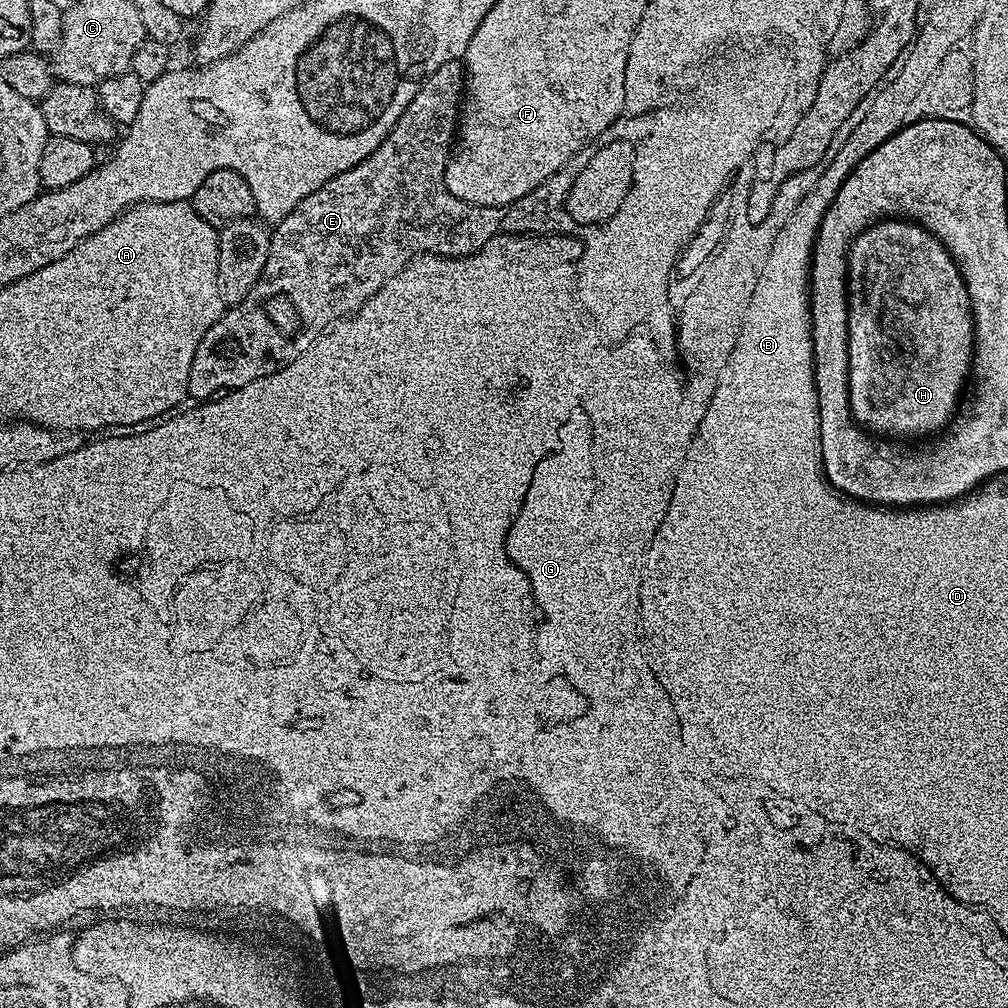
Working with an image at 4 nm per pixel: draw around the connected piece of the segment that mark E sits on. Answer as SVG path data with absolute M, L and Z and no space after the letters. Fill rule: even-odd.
M459 60L442 62L434 74L430 74L420 84L418 94L410 98L404 107L403 114L398 122L386 134L384 141L362 162L358 162L350 170L330 178L319 188L314 190L286 218L275 225L271 233L272 241L266 258L266 266L254 282L256 296L248 296L245 300L235 301L225 307L224 312L206 330L202 342L198 342L198 350L194 350L194 362L190 366L188 379L188 396L196 402L213 399L233 388L246 386L246 382L254 382L266 374L274 374L282 366L298 358L316 340L319 332L325 331L335 320L351 317L365 302L377 292L381 286L406 262L417 259L426 252L437 252L452 256L452 248L448 242L458 244L454 246L454 256L470 254L471 248L478 241L485 241L492 237L503 237L514 222L512 214L529 214L535 216L548 209L557 209L565 205L568 192L575 184L575 178L583 170L584 164L590 161L593 154L591 147L578 150L568 161L546 182L542 182L530 194L518 198L512 204L502 208L480 208L472 204L472 216L478 211L478 224L474 225L474 234L458 234L458 236L436 236L436 234L408 234L408 232L448 232L448 196L444 181L444 165L450 159L450 149L454 144L454 137L458 132L458 117L462 112L462 97L466 91L466 68ZM272 300L283 301L288 304L292 313L296 313L305 323L304 332L272 332Z

